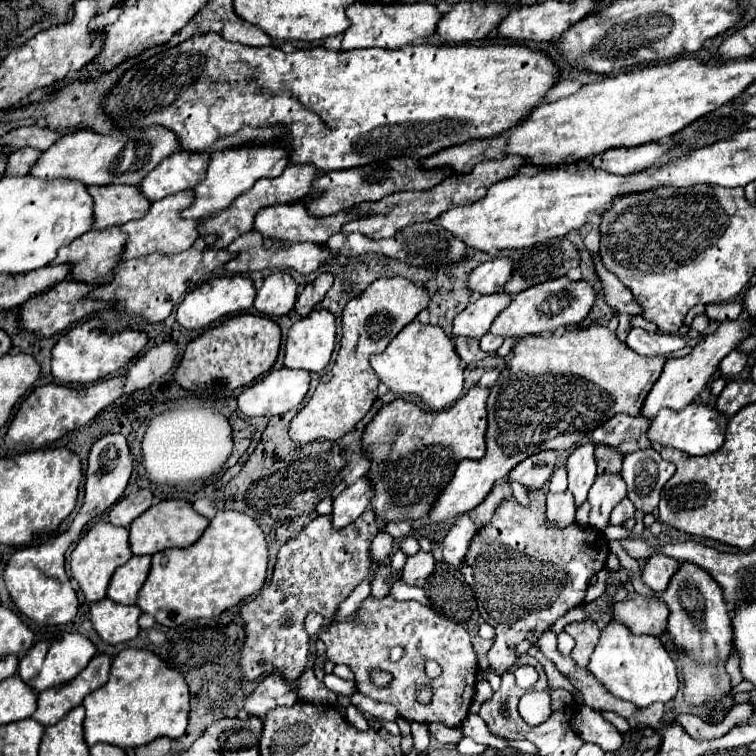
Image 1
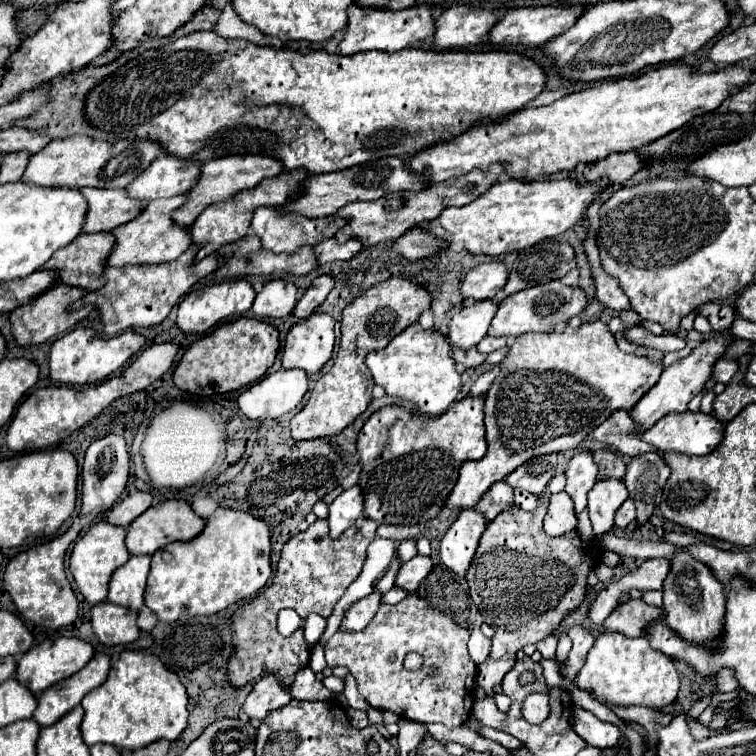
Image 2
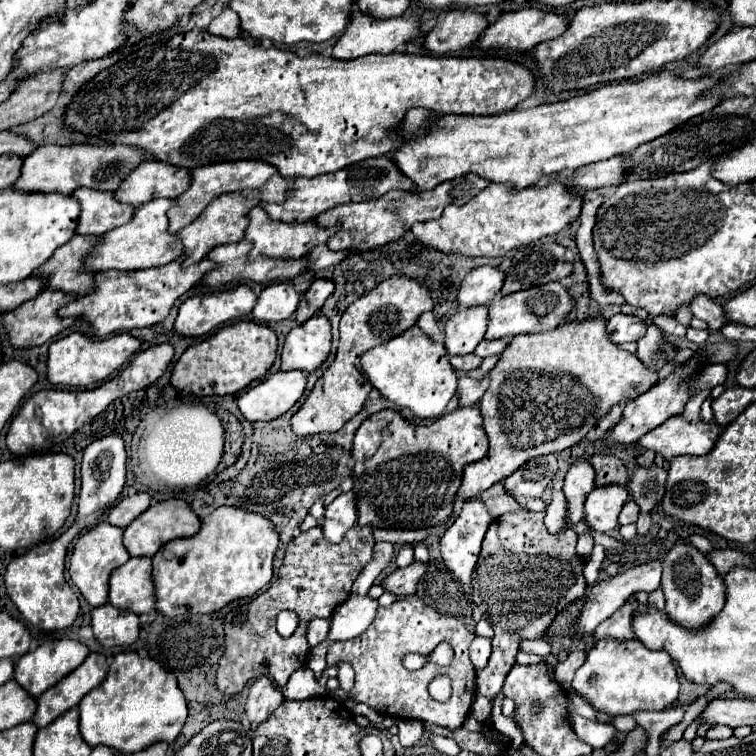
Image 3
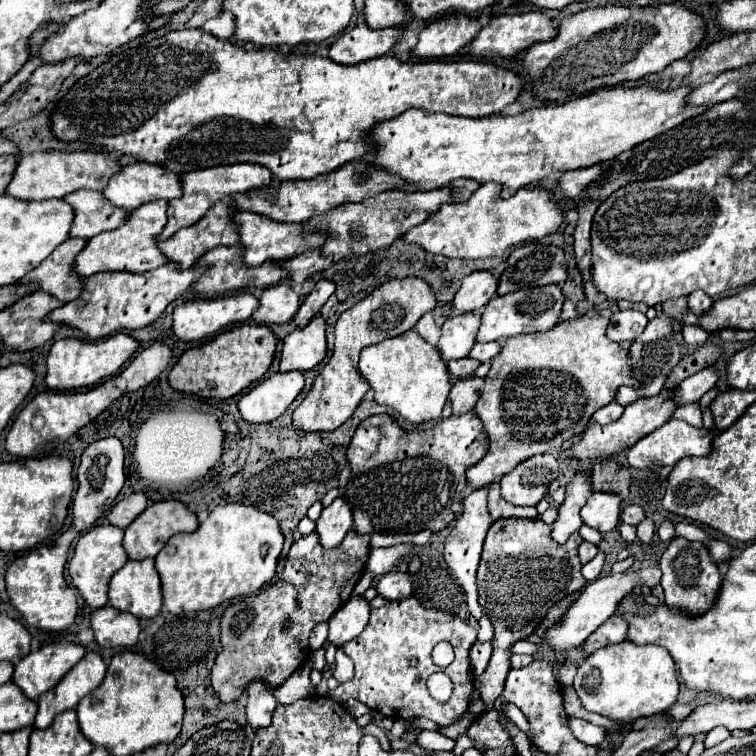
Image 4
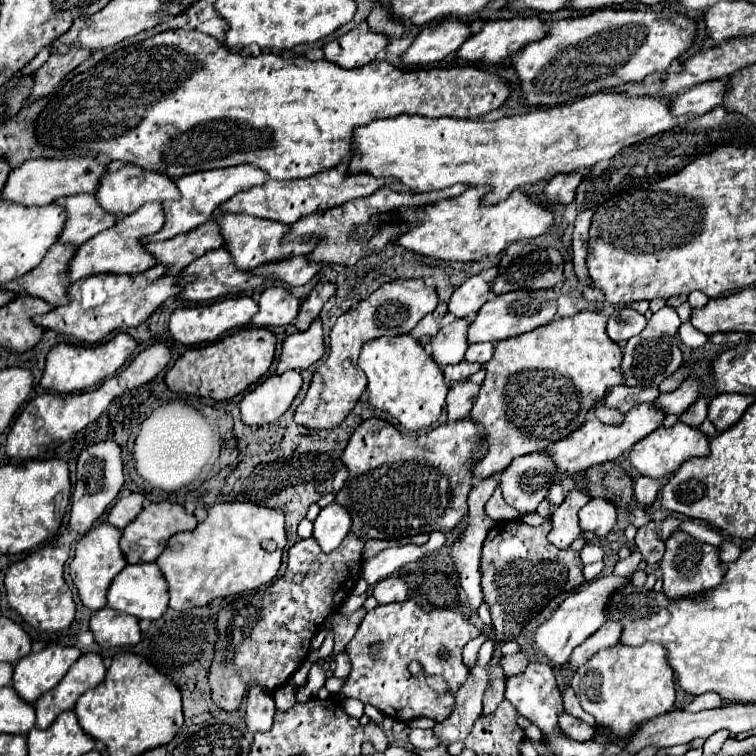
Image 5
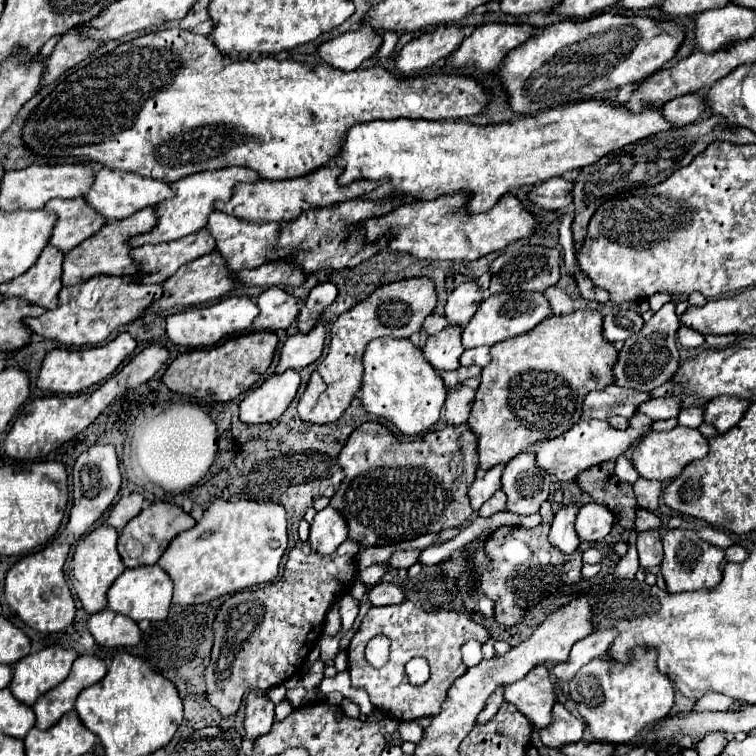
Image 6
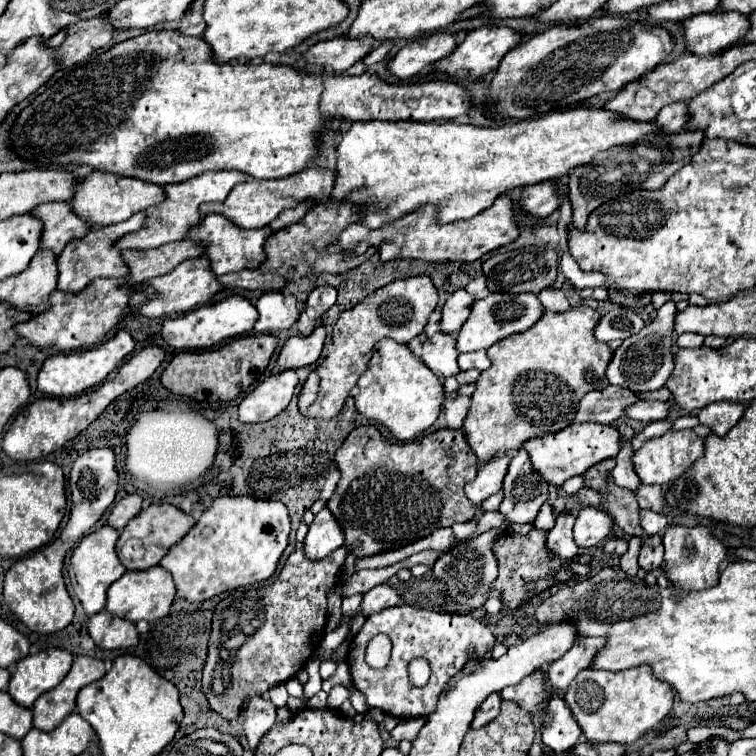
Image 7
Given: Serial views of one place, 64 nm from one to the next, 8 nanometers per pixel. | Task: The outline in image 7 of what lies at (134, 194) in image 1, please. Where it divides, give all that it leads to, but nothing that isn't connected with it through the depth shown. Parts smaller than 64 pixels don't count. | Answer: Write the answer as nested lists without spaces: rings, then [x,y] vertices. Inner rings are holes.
[[[46,202],[34,208],[32,214],[44,222],[40,248],[48,248],[54,254],[58,252],[58,256],[70,240],[78,240],[86,236],[86,230],[90,230],[90,224],[86,224],[86,220],[70,212],[68,202]]]

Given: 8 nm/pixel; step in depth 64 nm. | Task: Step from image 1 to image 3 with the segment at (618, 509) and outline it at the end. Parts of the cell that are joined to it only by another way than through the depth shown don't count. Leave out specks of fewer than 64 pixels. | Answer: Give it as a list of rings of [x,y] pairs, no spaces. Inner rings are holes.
[[[628,500],[628,502],[624,504],[620,516],[618,516],[618,524],[624,526],[624,524],[632,524],[632,522],[636,522],[636,518],[638,518],[638,510],[640,510],[638,504],[632,502],[632,500]]]

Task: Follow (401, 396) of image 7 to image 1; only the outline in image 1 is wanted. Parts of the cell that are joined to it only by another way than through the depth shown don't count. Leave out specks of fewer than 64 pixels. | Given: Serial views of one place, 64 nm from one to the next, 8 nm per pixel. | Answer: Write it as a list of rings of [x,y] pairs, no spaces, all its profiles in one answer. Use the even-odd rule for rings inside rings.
[[[410,322],[382,354],[370,358],[370,364],[380,382],[384,382],[392,392],[416,396],[430,410],[442,410],[462,394],[464,366],[454,352],[454,340],[448,338],[442,328],[432,324]]]

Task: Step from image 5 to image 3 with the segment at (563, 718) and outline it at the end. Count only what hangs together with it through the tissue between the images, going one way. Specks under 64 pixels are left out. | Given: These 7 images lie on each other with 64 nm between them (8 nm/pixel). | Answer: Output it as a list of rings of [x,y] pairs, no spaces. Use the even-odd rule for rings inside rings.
[[[574,716],[572,718],[572,728],[592,748],[604,748],[608,742],[612,742],[612,738],[616,734],[612,724],[590,720],[590,718],[584,718],[584,716]]]

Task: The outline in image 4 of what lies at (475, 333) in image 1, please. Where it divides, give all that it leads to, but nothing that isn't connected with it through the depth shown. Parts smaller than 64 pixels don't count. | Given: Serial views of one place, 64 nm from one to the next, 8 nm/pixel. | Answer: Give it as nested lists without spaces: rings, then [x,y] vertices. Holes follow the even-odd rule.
[[[464,312],[448,318],[442,326],[442,336],[438,342],[442,360],[450,362],[466,358],[470,354],[470,348],[476,344],[474,332],[478,332],[478,324],[480,324],[480,312]]]

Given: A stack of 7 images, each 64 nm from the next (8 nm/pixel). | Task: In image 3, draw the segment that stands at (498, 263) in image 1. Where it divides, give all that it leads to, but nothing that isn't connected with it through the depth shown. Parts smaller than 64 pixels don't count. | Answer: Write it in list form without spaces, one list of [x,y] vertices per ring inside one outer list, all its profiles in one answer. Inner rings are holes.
[[[480,266],[466,274],[458,290],[458,302],[462,306],[490,304],[504,284],[504,272],[496,266]]]

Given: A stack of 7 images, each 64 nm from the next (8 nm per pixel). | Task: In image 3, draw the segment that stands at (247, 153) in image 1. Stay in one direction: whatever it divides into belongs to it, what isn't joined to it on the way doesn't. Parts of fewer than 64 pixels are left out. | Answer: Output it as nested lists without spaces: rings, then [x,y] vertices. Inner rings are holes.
[[[240,160],[238,164],[210,164],[210,168],[194,168],[192,170],[192,184],[190,188],[178,196],[176,206],[170,208],[168,218],[170,218],[170,232],[180,232],[184,226],[194,222],[200,212],[218,196],[246,190],[246,188],[260,188],[266,184],[270,176],[274,176],[274,168],[262,160]]]

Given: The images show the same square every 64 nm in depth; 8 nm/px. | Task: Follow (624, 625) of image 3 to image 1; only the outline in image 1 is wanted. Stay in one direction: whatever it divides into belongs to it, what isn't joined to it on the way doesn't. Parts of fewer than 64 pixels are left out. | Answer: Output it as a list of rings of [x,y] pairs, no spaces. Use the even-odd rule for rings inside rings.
[[[632,592],[616,602],[614,608],[614,620],[626,624],[634,634],[662,636],[666,632],[666,618],[668,606],[660,596],[640,596]]]

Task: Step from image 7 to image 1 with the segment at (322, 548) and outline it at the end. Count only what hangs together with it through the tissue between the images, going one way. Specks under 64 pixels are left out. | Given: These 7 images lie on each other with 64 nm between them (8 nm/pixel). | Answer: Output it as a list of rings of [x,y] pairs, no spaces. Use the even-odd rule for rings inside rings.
[[[366,476],[358,478],[352,486],[348,486],[336,500],[334,500],[334,528],[344,528],[352,524],[362,512],[370,506],[374,496],[374,488],[370,488],[370,480]]]

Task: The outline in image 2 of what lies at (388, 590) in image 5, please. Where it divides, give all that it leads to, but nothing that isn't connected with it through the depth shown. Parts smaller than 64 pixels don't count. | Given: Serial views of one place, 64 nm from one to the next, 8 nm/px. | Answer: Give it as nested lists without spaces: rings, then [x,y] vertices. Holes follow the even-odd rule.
[[[416,554],[412,560],[402,564],[398,578],[396,578],[396,586],[414,592],[414,590],[418,590],[420,582],[428,576],[430,570],[432,570],[432,558]]]

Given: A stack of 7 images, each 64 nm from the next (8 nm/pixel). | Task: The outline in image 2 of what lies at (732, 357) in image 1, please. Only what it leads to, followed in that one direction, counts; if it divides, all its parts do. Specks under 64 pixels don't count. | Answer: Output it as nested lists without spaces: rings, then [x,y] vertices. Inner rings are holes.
[[[720,358],[714,366],[714,374],[712,378],[716,382],[722,382],[722,384],[728,384],[730,378],[738,372],[738,360],[728,360],[728,358]]]

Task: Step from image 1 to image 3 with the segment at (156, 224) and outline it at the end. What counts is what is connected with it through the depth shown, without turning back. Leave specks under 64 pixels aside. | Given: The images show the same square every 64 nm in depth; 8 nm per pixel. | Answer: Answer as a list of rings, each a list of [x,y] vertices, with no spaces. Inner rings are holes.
[[[158,198],[158,200],[150,200],[142,204],[142,208],[136,208],[136,214],[128,224],[118,226],[106,232],[106,236],[102,236],[104,244],[92,250],[92,254],[86,258],[86,266],[94,272],[112,270],[112,268],[114,270],[144,270],[152,266],[164,266],[176,260],[182,254],[182,244],[178,236],[168,230],[166,212],[170,210],[170,206],[174,206],[174,200]]]

